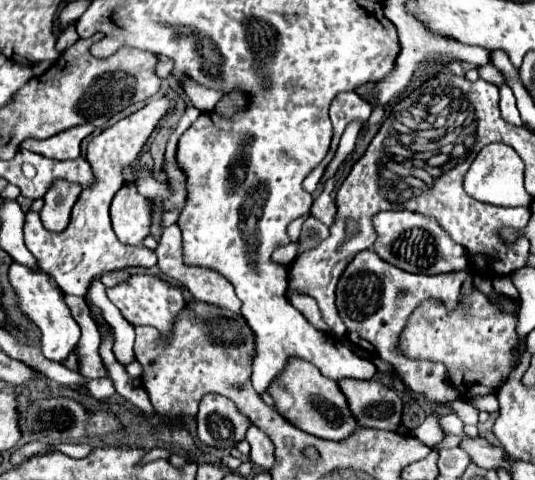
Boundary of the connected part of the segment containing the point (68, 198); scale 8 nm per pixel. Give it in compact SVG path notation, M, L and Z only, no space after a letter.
M67 180L53 182L43 198L45 200L45 206L41 210L43 226L47 226L47 230L65 230L71 208L79 198L79 194L81 194L79 184L73 184Z

